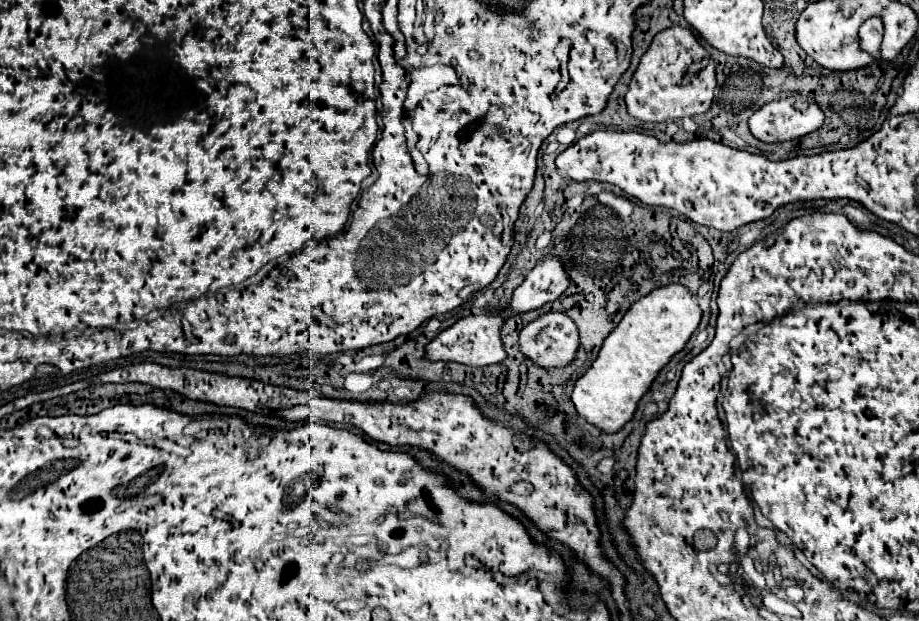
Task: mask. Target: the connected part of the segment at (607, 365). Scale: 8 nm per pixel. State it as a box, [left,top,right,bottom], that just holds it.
[571,284,701,434]

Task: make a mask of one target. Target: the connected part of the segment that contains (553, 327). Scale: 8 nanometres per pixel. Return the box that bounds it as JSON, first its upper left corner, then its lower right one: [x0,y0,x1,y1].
[519,312,579,370]

